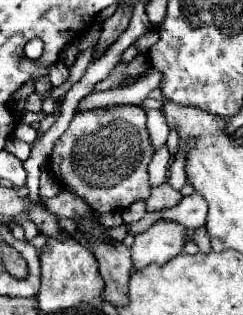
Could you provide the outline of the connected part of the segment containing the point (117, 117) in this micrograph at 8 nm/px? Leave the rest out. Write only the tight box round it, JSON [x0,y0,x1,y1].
[48,106,152,214]

